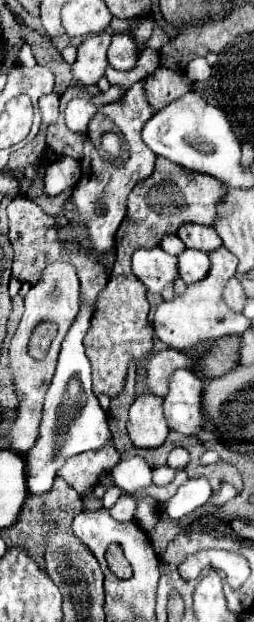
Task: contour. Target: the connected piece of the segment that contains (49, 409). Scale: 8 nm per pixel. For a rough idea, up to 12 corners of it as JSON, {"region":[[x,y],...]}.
{"region":[[82,302],[26,452],[30,496],[50,490],[62,462],[112,442],[82,338]]}

